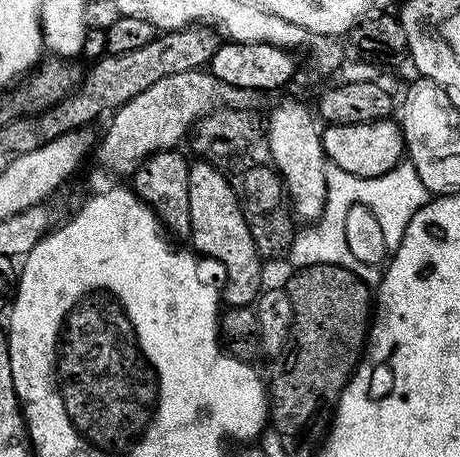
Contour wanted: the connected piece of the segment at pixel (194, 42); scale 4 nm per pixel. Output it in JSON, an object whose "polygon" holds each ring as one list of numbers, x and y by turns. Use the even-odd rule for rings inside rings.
{"polygon":[[191,25,183,31,159,34,148,45,140,45,140,49,107,53,101,59,93,60,89,64,90,71,88,67,81,83,66,98,47,107,41,116,42,127,46,130,45,138,55,139,69,131,83,128,86,125,84,123,90,122,106,110,109,112,121,107,129,99,136,97,136,93,148,89,148,85,153,85,155,81,160,81,160,77,205,68,219,45,220,35,214,27]]}

